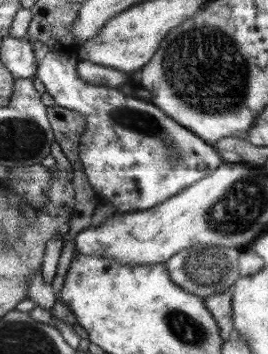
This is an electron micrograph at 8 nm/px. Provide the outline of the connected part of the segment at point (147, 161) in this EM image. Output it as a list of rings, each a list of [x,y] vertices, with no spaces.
[[[29,38],[36,60],[34,76],[45,85],[45,92],[54,99],[54,104],[80,112],[85,120],[84,133],[78,142],[79,164],[86,174],[86,180],[101,200],[109,200],[119,213],[155,209],[168,198],[195,185],[203,177],[208,177],[223,165],[221,156],[211,148],[200,135],[190,131],[170,115],[165,114],[156,104],[137,97],[126,96],[116,88],[95,86],[85,82],[78,73],[78,55],[67,54],[47,46],[42,40]]]

